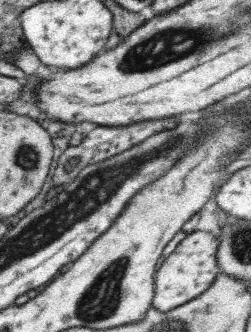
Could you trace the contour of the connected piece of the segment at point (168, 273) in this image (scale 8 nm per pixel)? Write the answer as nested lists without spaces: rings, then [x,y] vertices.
[[[208,231],[189,232],[168,257],[158,263],[153,276],[153,297],[151,305],[160,312],[172,310],[202,294],[218,274],[216,239]]]

